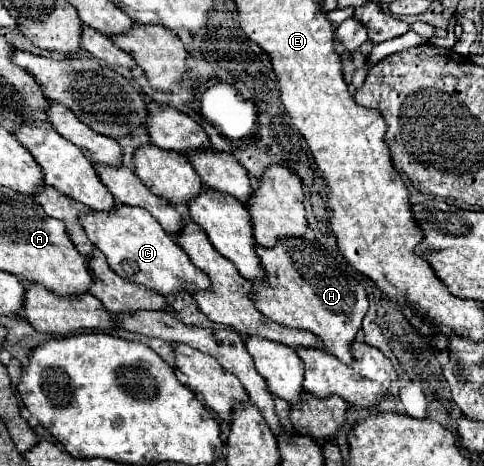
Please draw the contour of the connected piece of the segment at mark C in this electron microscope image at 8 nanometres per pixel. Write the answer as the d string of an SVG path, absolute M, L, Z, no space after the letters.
M117 203L113 211L87 211L79 215L79 221L89 237L89 241L103 251L109 267L127 281L155 289L161 295L171 295L175 291L185 291L187 283L197 285L197 289L209 289L209 279L189 261L187 253L175 243L175 239L161 229L161 225L141 207L129 207Z

